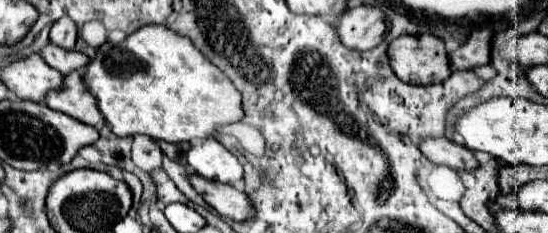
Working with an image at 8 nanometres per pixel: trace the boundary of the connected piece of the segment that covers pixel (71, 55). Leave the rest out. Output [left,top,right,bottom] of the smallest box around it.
[41,44,91,74]

